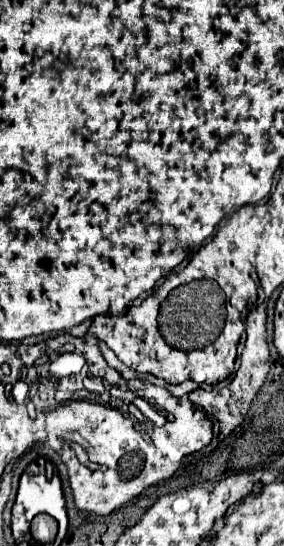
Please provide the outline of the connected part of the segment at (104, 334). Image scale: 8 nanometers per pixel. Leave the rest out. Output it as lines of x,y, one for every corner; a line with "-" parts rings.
154,288
154,292
140,306
132,306
124,316
100,316
100,318
96,318
90,326
92,332
88,334
88,338
92,338
92,342
98,342
98,340
106,342
124,364
130,364
130,368
134,372
154,374
154,376
164,378
168,384
179,384
185,381
184,350
168,348
164,338
158,334
156,316
159,314
163,300
164,294
156,294
156,288

